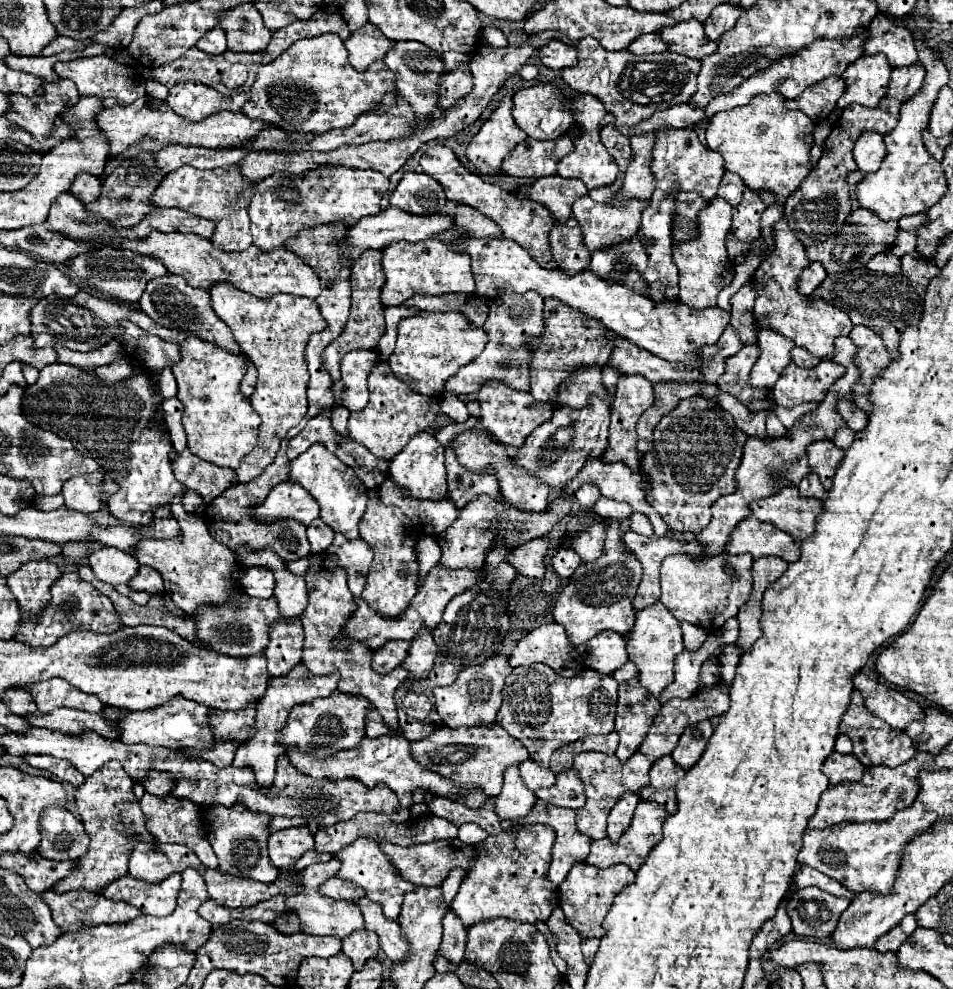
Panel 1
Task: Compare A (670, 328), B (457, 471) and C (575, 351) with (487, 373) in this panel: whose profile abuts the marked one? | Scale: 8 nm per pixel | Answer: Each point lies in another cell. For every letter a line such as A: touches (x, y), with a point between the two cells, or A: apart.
A: touches (519, 293)
B: apart
C: touches (532, 342)

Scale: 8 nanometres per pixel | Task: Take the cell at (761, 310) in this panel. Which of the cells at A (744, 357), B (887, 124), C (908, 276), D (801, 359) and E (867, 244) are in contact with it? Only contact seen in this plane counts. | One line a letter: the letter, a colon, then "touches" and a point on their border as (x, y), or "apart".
A: apart
B: touches (794, 233)
C: touches (833, 306)
D: touches (808, 351)
E: touches (805, 255)

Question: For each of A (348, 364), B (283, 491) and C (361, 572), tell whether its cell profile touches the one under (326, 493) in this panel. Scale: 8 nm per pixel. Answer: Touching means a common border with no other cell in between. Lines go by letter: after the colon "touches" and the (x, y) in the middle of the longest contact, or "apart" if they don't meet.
A: apart
B: touches (309, 494)
C: touches (345, 536)

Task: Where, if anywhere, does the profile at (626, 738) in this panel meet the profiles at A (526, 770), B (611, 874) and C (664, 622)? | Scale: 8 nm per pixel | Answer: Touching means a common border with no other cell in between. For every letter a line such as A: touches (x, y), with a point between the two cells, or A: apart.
A: apart
B: apart
C: touches (639, 679)

